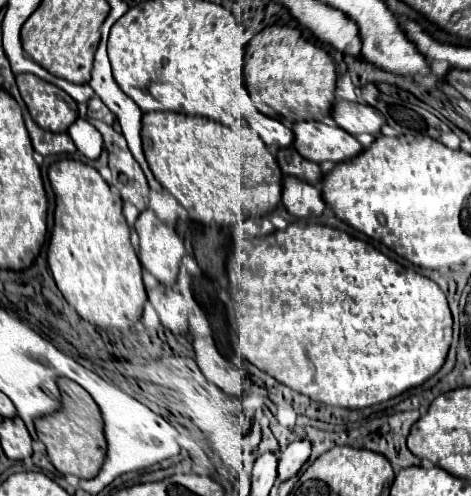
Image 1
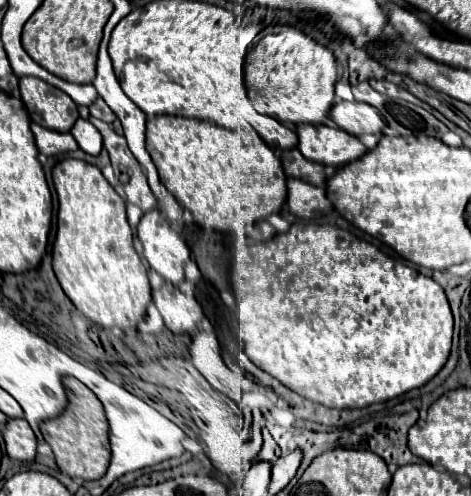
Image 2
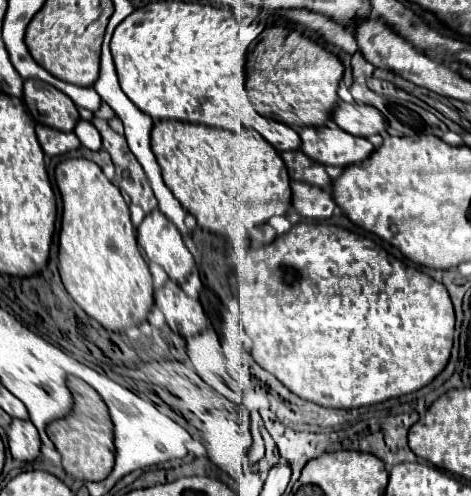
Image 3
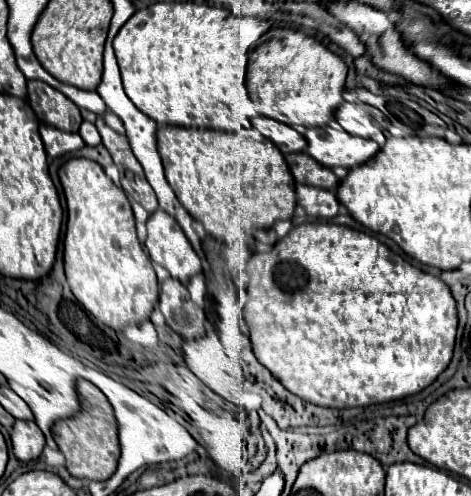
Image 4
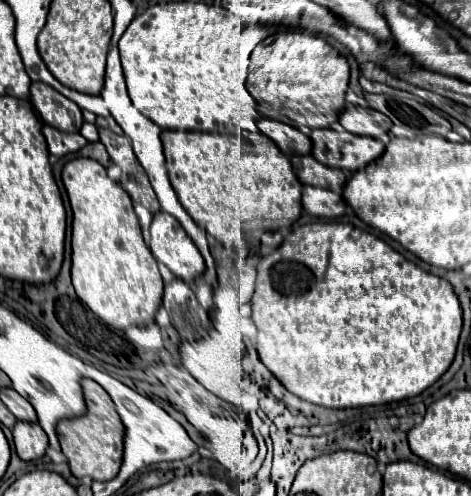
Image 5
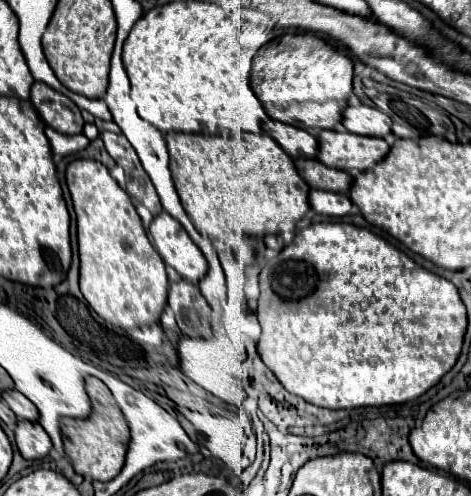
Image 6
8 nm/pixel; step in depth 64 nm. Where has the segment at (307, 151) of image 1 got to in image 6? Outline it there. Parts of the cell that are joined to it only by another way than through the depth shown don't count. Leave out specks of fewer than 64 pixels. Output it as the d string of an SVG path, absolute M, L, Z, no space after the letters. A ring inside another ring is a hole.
M322 130L318 134L318 144L318 160L340 170L368 170L390 152L390 144L382 138L358 136L350 132L342 134L334 130Z

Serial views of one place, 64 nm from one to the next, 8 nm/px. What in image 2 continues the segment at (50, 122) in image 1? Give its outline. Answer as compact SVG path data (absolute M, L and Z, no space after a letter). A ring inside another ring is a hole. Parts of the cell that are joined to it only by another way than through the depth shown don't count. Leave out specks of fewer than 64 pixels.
M20 78L20 92L30 118L44 128L70 132L72 124L80 118L74 100L40 78Z

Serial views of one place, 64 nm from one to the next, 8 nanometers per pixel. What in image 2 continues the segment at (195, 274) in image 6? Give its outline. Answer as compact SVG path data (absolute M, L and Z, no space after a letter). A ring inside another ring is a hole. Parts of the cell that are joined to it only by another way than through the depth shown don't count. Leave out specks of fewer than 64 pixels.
M156 208L142 216L136 232L144 246L146 262L178 286L184 278L186 262L190 262L190 250L182 236Z

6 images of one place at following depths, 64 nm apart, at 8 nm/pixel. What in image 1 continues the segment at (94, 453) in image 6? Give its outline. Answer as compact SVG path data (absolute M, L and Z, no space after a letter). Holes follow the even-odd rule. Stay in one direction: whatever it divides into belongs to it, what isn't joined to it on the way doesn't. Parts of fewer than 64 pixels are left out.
M58 378L58 388L62 392L62 408L34 422L38 438L46 444L48 458L60 474L64 476L74 474L78 478L94 478L106 460L104 420L102 420L100 408L80 384L68 378Z

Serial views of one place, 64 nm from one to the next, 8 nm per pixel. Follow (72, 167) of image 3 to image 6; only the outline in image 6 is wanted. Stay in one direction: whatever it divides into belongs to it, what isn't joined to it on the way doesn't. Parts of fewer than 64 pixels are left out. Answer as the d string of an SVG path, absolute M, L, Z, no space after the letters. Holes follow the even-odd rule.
M78 158L70 162L66 170L66 182L72 194L74 210L78 216L78 252L80 252L80 288L88 304L96 310L100 318L106 322L118 326L118 328L134 328L144 324L158 324L164 308L168 306L168 274L166 264L160 260L160 254L156 254L156 248L152 248L146 230L142 226L140 216L136 214L136 208L126 194L118 186L118 182L110 176L108 168L102 162Z

